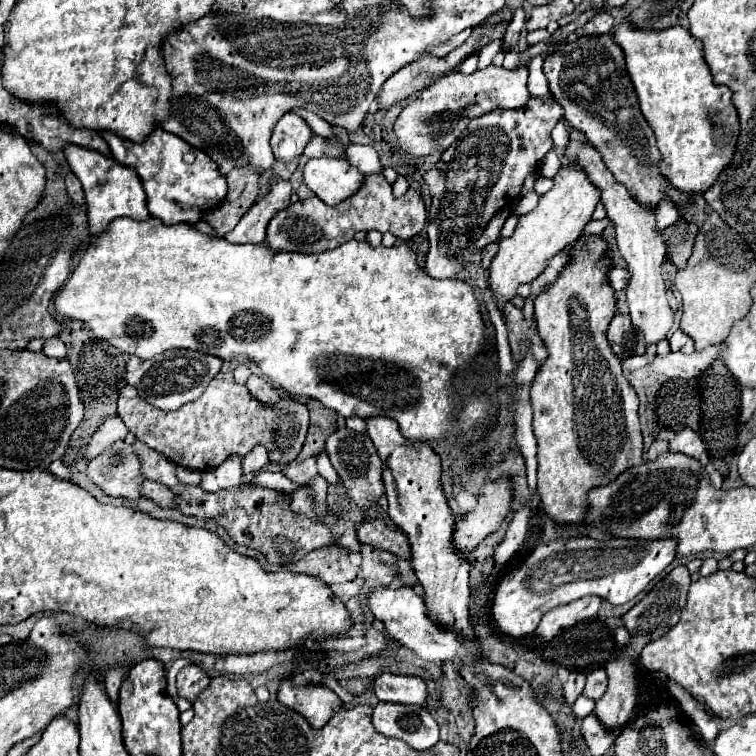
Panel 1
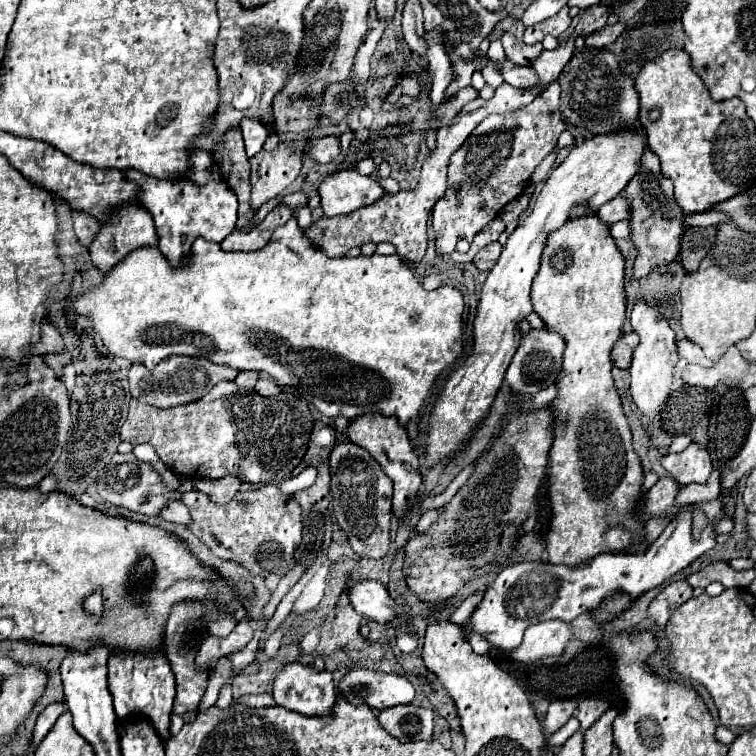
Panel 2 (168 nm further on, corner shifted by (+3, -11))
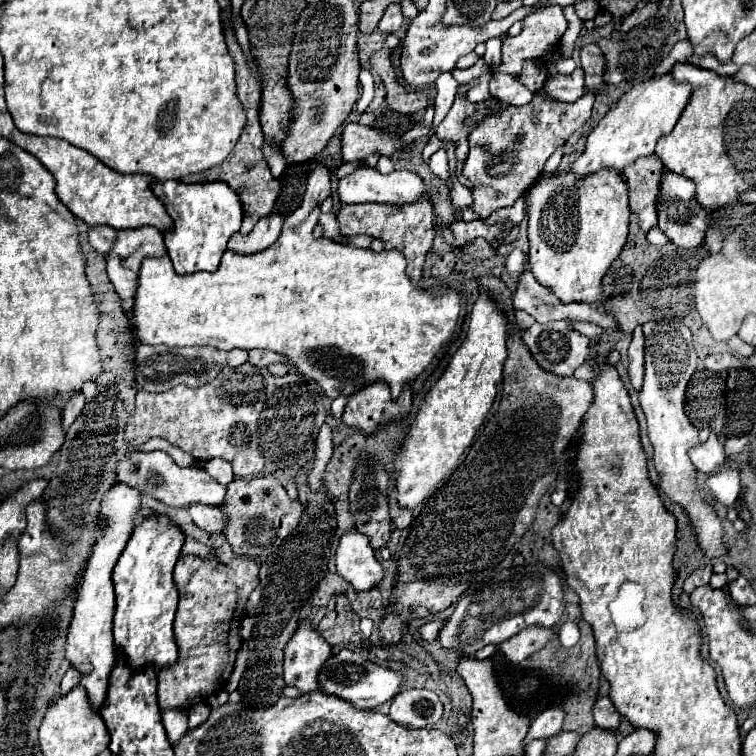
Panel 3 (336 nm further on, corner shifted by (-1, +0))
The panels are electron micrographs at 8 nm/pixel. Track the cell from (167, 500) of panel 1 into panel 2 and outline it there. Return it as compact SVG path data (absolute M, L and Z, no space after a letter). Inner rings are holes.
M167 501L167 505L161 509L161 513L159 513L159 517L163 519L163 521L169 521L169 523L181 523L181 525L185 525L187 521L189 521L189 511L187 511L187 507L181 503L181 501Z

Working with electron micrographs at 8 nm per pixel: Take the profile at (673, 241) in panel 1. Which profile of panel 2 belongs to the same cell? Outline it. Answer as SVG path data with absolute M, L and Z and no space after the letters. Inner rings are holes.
M687 227L685 229L681 239L679 261L687 273L695 273L699 269L699 263L707 255L713 237L715 237L715 227Z

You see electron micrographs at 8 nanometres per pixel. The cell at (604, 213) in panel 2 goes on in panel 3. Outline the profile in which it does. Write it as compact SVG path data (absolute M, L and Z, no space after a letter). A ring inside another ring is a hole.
M657 154L643 156L623 170L629 186L629 208L641 222L641 232L647 234L657 224L657 198L665 164Z

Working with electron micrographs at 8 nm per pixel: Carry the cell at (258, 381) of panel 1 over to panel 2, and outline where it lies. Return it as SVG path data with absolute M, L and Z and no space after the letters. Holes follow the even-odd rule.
M261 377L255 385L255 391L261 395L261 397L273 397L279 393L279 385L273 381L273 379L265 379Z

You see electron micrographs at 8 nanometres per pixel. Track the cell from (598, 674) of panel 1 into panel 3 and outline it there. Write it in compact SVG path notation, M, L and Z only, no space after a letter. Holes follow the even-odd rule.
M609 696L597 698L595 706L593 706L593 718L595 724L603 730L611 730L615 734L619 734L619 726L621 726L621 714L615 710L613 702Z

